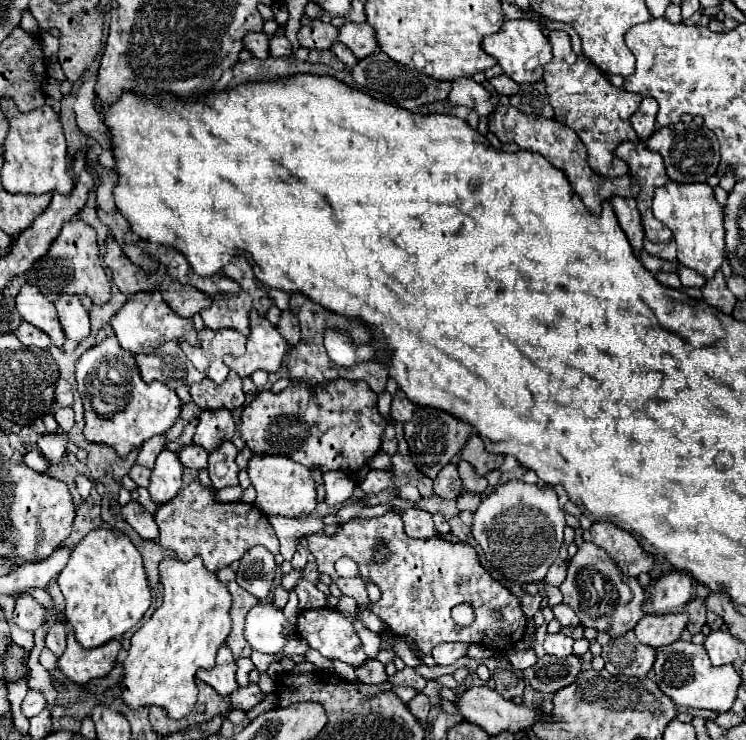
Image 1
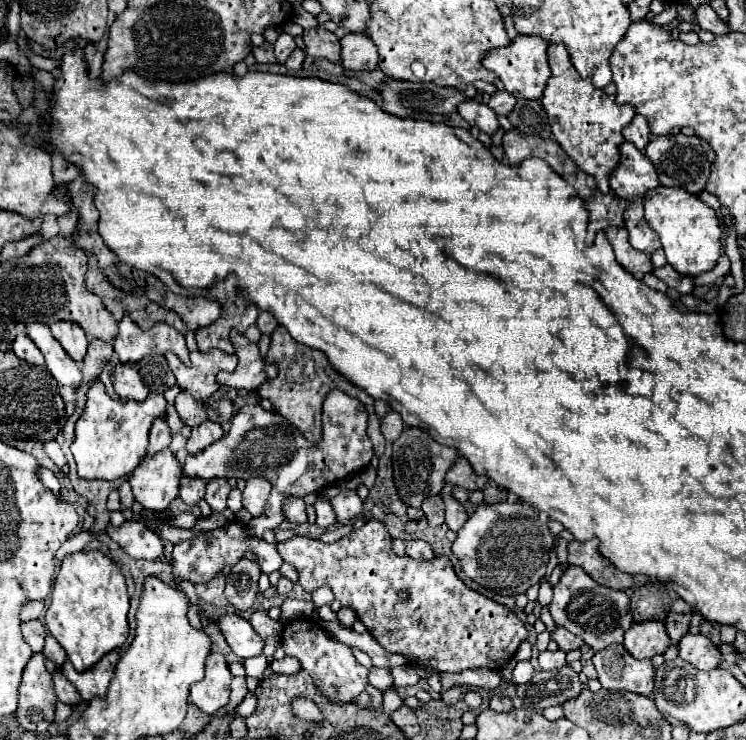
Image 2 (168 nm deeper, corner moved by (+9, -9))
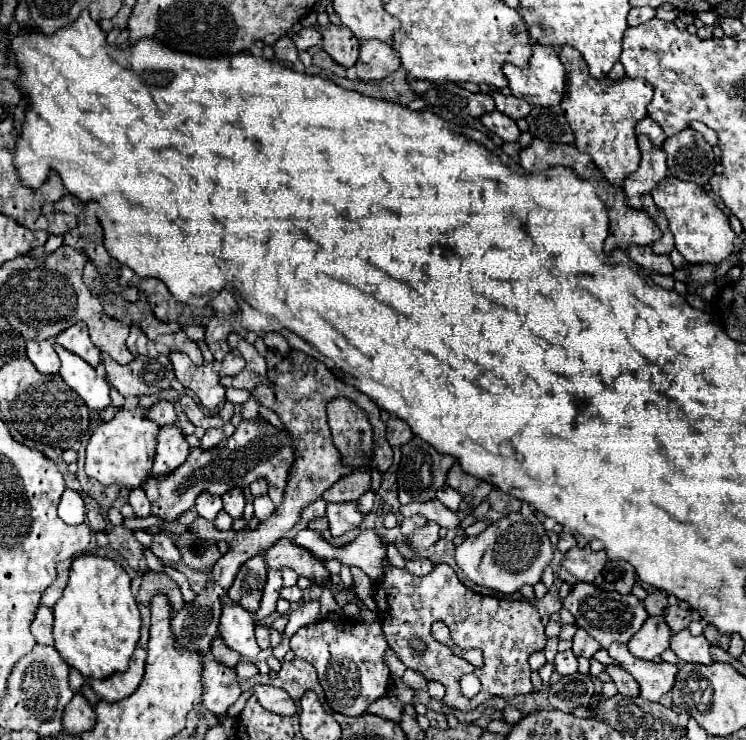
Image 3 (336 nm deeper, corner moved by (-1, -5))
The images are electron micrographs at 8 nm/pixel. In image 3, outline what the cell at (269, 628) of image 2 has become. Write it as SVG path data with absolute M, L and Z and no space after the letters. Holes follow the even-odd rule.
M264 623L256 625L256 639L258 639L258 645L262 649L268 649L270 647L270 627Z

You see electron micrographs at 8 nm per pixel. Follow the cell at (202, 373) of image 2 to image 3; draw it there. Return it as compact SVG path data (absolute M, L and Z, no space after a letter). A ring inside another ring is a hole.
M176 351L170 353L170 361L174 365L176 379L190 391L194 391L200 397L200 403L214 411L226 397L226 389L220 384L220 379L224 376L222 363L212 361L212 363L202 363L200 367L194 367L188 355Z

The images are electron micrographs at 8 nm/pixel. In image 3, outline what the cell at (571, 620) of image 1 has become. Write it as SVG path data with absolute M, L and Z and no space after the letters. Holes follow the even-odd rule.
M578 629L572 641L574 641L574 647L572 647L574 655L582 655L586 659L592 659L592 655L600 649L596 639L592 639L588 633L584 633L584 629Z

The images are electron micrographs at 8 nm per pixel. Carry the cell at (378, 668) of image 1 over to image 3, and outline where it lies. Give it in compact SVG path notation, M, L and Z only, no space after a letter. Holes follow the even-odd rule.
M384 695L384 697L376 699L374 703L370 703L368 713L380 715L380 717L386 717L386 719L392 719L392 721L398 721L400 715L402 715L402 703L394 695Z

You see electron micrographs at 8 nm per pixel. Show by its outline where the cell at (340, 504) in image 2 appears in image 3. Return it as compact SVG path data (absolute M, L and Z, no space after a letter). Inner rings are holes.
M346 501L346 503L336 503L326 507L326 517L330 523L330 533L334 537L344 535L346 531L358 527L364 519L364 515L358 509L358 501Z

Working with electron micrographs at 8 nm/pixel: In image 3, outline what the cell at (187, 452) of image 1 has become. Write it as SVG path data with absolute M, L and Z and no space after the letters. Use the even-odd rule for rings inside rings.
M202 491L198 495L198 499L196 499L196 509L198 509L200 517L214 521L216 515L218 515L218 511L222 509L222 499L218 495L212 495L208 491Z

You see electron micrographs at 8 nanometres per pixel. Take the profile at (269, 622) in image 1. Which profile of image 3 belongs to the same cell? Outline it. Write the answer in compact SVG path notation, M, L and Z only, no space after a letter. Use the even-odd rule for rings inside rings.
M226 603L222 607L220 635L224 637L224 643L236 653L240 653L246 661L256 659L256 655L260 653L260 647L256 643L256 633L254 633L254 619L240 605Z

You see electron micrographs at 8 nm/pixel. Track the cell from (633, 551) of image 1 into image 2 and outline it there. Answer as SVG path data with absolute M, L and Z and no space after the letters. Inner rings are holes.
M598 539L592 541L570 541L568 543L568 563L584 569L598 585L624 591L632 586L632 575L618 571L608 559L598 553Z

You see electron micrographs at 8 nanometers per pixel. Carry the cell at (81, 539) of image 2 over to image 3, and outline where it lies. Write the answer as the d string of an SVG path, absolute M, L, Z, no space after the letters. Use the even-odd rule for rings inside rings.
M156 533L152 539L152 553L164 561L164 563L178 563L180 561L180 553L178 547L172 543L170 537L166 537L164 533Z

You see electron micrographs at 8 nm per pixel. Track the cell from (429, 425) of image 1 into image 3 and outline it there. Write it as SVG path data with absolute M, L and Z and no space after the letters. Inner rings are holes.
M412 437L408 443L402 445L402 461L400 461L400 469L398 469L400 503L402 505L408 505L412 501L426 503L426 501L436 499L436 493L446 485L446 475L454 463L456 463L456 459L452 455L438 453L430 443L422 441L418 437Z

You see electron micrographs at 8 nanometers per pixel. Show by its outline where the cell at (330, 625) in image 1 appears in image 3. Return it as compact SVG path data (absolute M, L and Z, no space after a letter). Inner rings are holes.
M320 619L298 629L290 639L290 649L296 657L302 657L316 667L326 701L338 713L350 717L362 715L376 697L382 697L388 691L390 671L382 659L388 643L384 641L378 621L366 625L362 621L332 623L328 619Z

